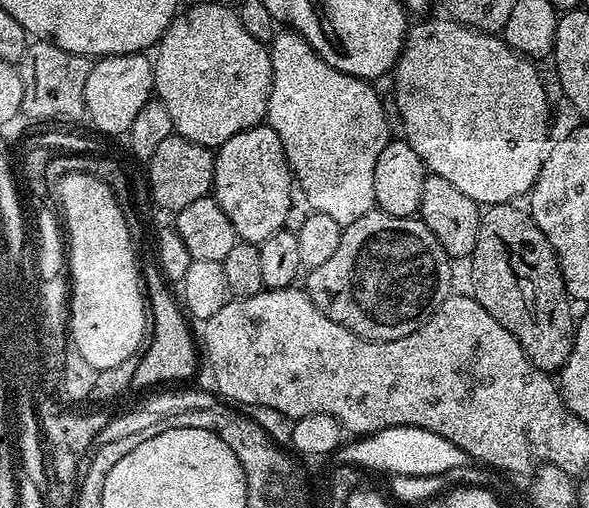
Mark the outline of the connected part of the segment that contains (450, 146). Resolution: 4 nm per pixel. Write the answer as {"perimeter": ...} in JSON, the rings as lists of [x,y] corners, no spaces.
{"perimeter":[[[447,16],[440,18],[428,18],[420,22],[416,27],[409,29],[404,35],[404,49],[400,51],[394,67],[396,74],[396,110],[400,113],[400,122],[404,125],[403,141],[418,152],[418,156],[424,162],[425,171],[442,176],[449,184],[454,184],[462,196],[470,196],[481,207],[502,206],[515,203],[523,199],[531,191],[532,186],[538,180],[538,172],[544,163],[544,155],[548,153],[550,137],[548,138],[548,94],[544,91],[544,82],[540,74],[535,70],[533,63],[523,54],[517,54],[497,35],[486,34],[479,30],[471,30],[469,26],[463,26],[460,22],[454,22]]]}

